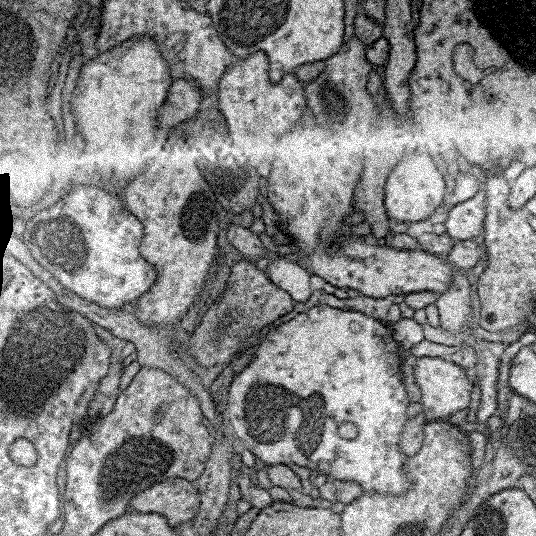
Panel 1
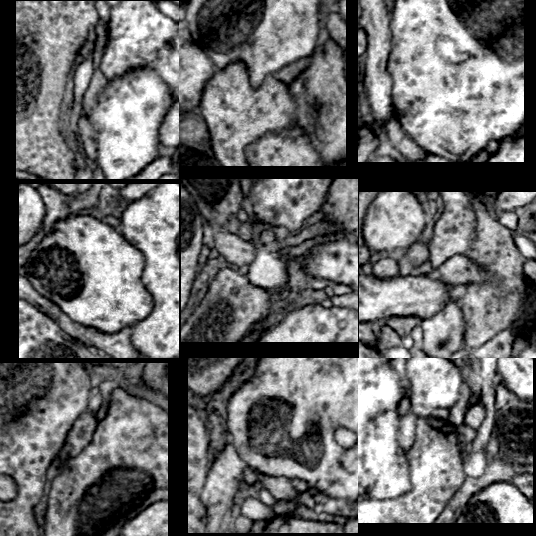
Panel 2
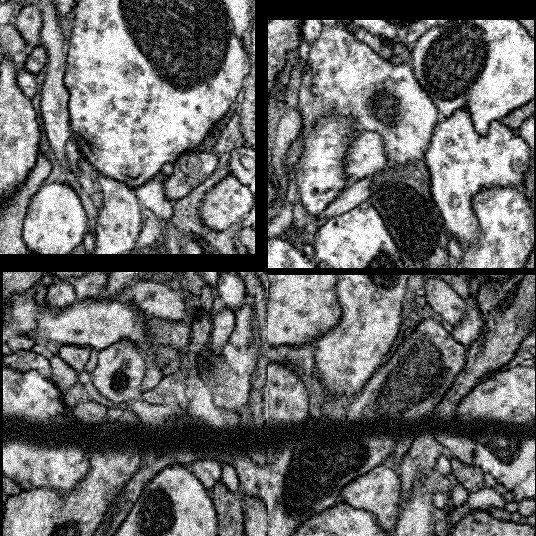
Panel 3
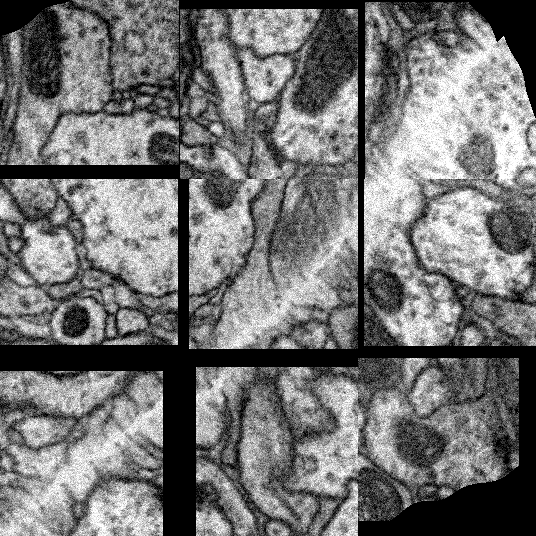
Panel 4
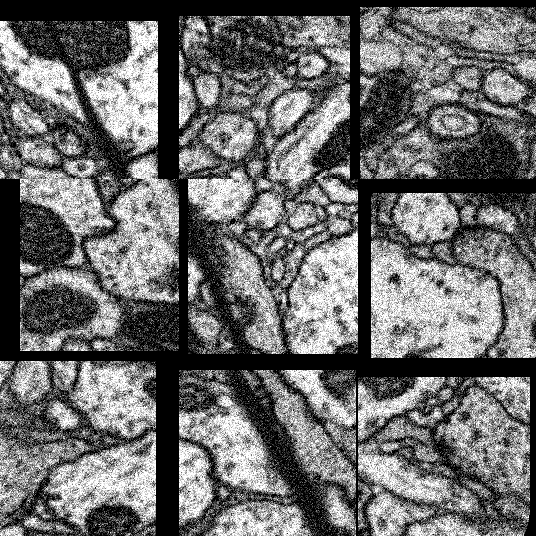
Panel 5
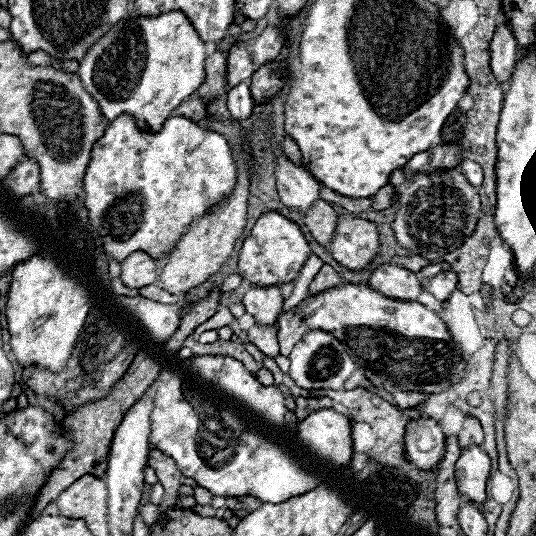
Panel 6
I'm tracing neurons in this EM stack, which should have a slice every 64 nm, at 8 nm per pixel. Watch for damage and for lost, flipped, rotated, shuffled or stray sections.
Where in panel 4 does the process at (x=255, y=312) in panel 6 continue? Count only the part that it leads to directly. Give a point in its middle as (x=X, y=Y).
(x=145, y=384)

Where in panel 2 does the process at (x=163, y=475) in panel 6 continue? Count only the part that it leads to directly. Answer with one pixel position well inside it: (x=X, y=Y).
(x=281, y=489)

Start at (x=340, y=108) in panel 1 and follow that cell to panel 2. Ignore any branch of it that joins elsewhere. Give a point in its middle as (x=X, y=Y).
(x=329, y=110)

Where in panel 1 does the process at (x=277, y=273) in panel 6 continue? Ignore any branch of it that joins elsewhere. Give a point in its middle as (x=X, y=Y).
(x=415, y=191)

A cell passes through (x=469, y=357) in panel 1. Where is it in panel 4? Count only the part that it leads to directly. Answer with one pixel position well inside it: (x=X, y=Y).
(x=58, y=290)

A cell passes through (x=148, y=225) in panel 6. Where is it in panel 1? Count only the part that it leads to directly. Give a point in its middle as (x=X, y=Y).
(x=256, y=110)

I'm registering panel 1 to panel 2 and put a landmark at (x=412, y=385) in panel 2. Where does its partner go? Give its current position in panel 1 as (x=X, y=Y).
(x=426, y=392)

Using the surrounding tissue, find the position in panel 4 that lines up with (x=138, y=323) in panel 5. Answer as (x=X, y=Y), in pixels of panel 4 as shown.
(x=367, y=368)

